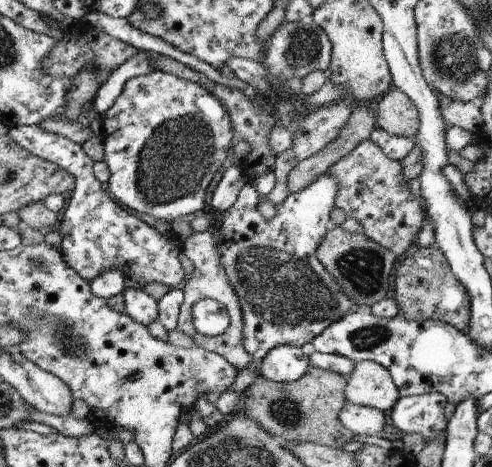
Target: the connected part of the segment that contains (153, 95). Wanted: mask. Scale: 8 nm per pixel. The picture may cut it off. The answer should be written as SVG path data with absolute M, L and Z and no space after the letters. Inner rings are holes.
M160 71L128 79L114 104L102 114L97 127L105 143L104 161L111 172L109 194L128 210L169 223L204 208L206 188L218 178L216 170L224 166L232 138L237 138L229 111L209 90Z

